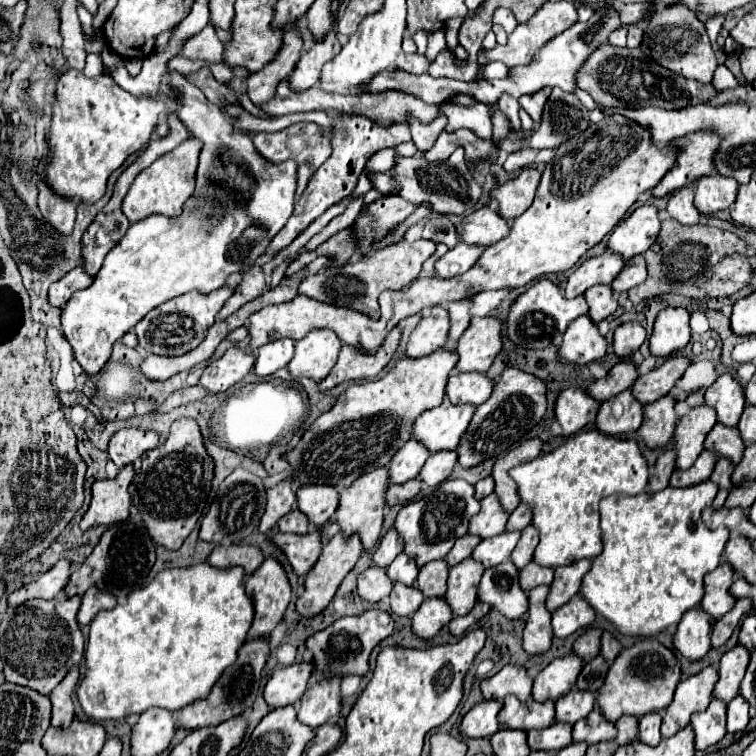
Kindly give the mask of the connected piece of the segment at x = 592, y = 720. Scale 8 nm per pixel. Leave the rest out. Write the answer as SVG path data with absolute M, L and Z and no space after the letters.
M592 709L590 717L574 723L574 741L586 741L588 745L600 743L600 741L610 741L616 735L614 723L606 721L598 709Z

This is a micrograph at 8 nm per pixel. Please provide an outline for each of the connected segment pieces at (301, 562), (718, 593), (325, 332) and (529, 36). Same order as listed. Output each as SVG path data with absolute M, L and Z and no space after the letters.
M318 531L306 535L276 533L272 537L272 543L280 547L280 551L286 555L296 575L306 575L312 569L314 561L320 557L320 549L322 549L322 539Z
M722 561L714 571L710 571L704 577L706 593L700 607L708 611L714 619L720 619L736 603L736 599L730 595L730 585L734 581L732 577L734 577L734 569L730 569L730 563L726 561Z
M314 329L296 343L294 357L288 363L292 377L320 381L330 373L340 353L340 339L330 329Z
M560 1L560 3L546 3L542 5L534 17L530 17L530 21L518 24L514 31L509 34L507 44L504 47L496 45L492 51L486 51L486 57L490 61L502 61L506 67L514 67L514 65L526 65L532 61L534 53L546 45L546 41L550 41L552 37L556 37L558 33L562 33L564 29L568 29L570 25L574 25L578 21L576 15L576 7L570 1Z

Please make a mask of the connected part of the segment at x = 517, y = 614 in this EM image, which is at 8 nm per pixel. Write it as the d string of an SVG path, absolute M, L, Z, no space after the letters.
M512 561L486 569L478 587L478 599L496 607L508 619L520 619L528 611L528 593L520 589L518 573Z

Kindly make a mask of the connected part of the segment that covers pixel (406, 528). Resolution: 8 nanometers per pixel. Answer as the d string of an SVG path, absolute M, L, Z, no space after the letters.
M448 479L438 485L430 495L410 501L396 517L396 529L404 539L404 553L414 557L422 567L430 561L444 559L454 541L468 531L468 521L480 511L480 501L474 497L474 487L464 479Z

